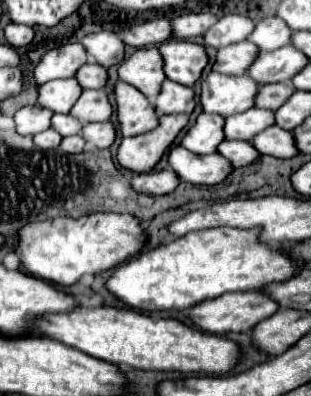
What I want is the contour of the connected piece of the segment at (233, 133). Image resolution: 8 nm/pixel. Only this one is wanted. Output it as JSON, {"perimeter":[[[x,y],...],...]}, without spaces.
{"perimeter":[[[252,107],[252,109],[244,111],[244,113],[230,115],[226,119],[224,133],[226,133],[226,139],[244,139],[244,141],[250,141],[256,133],[264,131],[270,125],[274,125],[274,113],[266,111],[266,109]]]}

